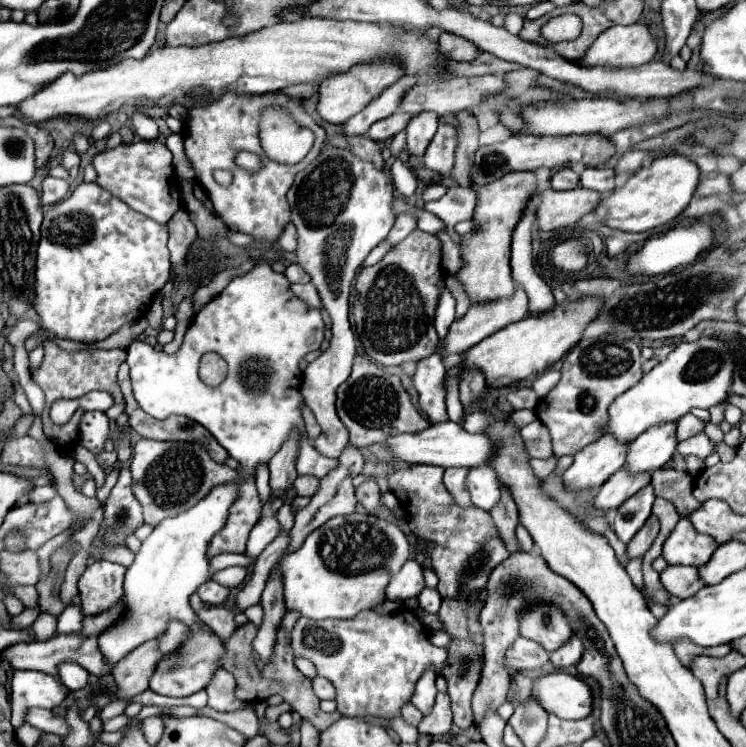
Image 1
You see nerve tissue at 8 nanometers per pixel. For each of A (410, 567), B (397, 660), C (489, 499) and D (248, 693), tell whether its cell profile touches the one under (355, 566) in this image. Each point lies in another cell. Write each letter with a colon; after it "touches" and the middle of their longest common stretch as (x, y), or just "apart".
A: touches (392, 576)
B: touches (336, 618)
C: apart
D: touches (294, 610)

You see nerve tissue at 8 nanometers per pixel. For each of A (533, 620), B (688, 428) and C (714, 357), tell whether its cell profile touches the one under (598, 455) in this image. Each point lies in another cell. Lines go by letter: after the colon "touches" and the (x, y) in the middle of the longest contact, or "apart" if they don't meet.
A: apart
B: apart
C: touches (615, 438)

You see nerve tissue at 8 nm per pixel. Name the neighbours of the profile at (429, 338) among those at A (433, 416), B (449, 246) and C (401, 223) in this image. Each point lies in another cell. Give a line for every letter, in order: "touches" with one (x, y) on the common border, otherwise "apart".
A: touches (426, 356)
B: touches (440, 254)
C: touches (404, 238)

